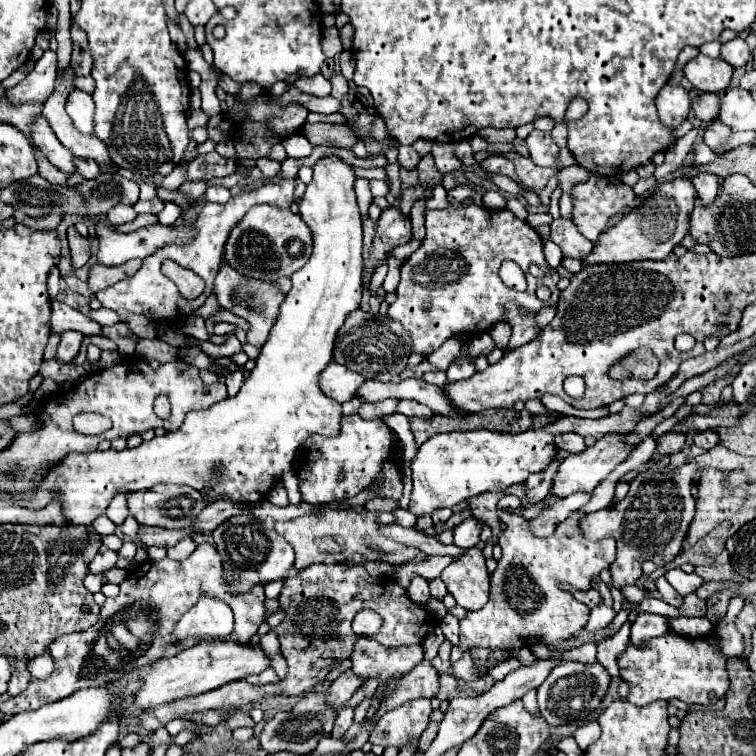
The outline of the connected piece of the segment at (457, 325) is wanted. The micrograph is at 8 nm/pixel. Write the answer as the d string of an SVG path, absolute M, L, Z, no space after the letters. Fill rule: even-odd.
M450 204L444 210L426 210L426 238L422 240L422 246L402 264L402 280L396 290L396 302L390 304L388 316L392 320L398 320L406 332L410 332L410 348L416 354L432 354L444 340L452 336L480 336L494 328L498 322L506 322L506 306L510 302L516 302L524 312L532 314L538 312L542 306L556 306L560 290L556 282L560 280L560 274L556 268L550 268L542 254L542 238L540 234L526 222L516 218L510 210L488 210L478 204ZM504 260L514 260L528 280L526 292L510 290L502 284L498 270ZM536 264L546 270L546 276L536 278L530 274L528 266ZM538 284L546 284L552 290L552 298L548 302L542 302L536 298L534 290ZM424 304L430 304L430 308L424 308Z

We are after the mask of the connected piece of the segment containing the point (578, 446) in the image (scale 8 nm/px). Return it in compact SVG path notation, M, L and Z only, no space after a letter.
M566 432L564 436L558 436L558 448L566 450L566 452L572 452L572 454L580 454L580 452L586 450L586 444L584 444L582 436Z

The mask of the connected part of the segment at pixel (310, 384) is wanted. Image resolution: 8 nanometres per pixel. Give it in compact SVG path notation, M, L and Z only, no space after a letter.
M324 156L316 166L314 166L314 178L312 182L306 186L306 192L304 192L304 198L300 202L300 216L302 220L308 224L310 232L312 232L312 240L314 240L314 246L312 246L312 256L310 260L290 276L292 280L292 288L290 292L286 294L282 306L280 306L280 314L276 318L276 324L274 328L270 330L270 336L266 340L266 344L262 346L260 350L260 356L256 358L256 366L254 370L250 372L250 376L244 380L240 392L234 396L234 398L226 398L218 404L214 404L212 408L208 410L200 410L200 412L190 412L182 424L182 428L174 430L174 432L166 432L164 436L156 436L152 438L150 442L142 442L138 448L126 448L126 450L106 450L106 452L88 452L88 454L72 454L72 456L66 456L66 460L62 460L62 464L58 464L56 468L52 468L48 474L46 474L46 480L42 482L42 486L38 488L38 494L36 498L30 502L30 508L44 508L50 498L52 498L52 492L60 492L62 494L62 508L64 508L64 514L66 518L72 522L72 524L92 524L98 516L104 514L108 502L112 500L112 496L116 496L118 492L138 492L138 490L148 490L152 486L156 486L158 482L166 482L166 484L188 484L196 490L200 490L206 500L214 502L216 496L226 496L228 500L232 502L244 502L244 504L250 504L250 502L258 502L258 500L264 500L268 496L268 492L274 488L276 484L276 478L280 480L284 472L292 470L292 460L298 452L298 448L306 442L306 438L310 438L313 434L318 434L324 437L338 436L340 432L340 420L342 420L342 406L330 398L326 398L318 386L318 380L320 380L320 372L332 362L332 348L334 348L334 340L336 340L336 334L338 334L338 328L342 328L346 316L350 312L354 312L356 308L360 308L360 300L362 300L362 222L360 222L360 212L358 212L358 204L356 204L356 194L354 194L354 172L348 164L340 162L340 158L336 156Z

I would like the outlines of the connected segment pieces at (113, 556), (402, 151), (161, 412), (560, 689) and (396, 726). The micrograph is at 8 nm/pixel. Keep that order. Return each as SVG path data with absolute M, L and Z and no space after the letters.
M100 546L100 550L98 550L98 554L94 556L94 560L90 562L90 566L88 566L88 572L94 572L94 574L98 574L98 572L104 572L104 570L108 570L108 568L112 568L112 566L116 566L116 560L118 560L118 554L114 552L114 550L110 550L108 546Z
M400 146L400 148L398 148L398 162L400 162L406 170L412 170L412 168L416 168L416 164L420 162L420 154L414 152L412 146Z
M161 394L154 402L154 411L162 419L170 416L170 403L166 394Z
M562 662L550 672L550 676L538 688L538 706L540 714L550 726L564 726L572 722L586 720L602 704L612 678L606 668L598 662L580 664L580 662Z
M428 698L410 700L378 720L376 728L370 734L370 742L380 744L384 748L402 748L404 744L420 738L420 734L426 730L430 722L430 712L432 708Z

